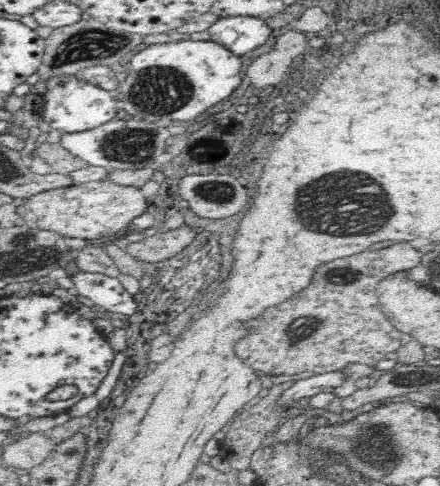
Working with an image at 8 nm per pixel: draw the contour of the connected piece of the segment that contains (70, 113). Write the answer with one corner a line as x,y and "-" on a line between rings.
76,76
51,78
47,80
46,85
47,93
40,98
38,111
41,120
47,121
51,128
61,133
91,130
111,121
116,115
116,98
113,98
111,93
87,82
79,81

